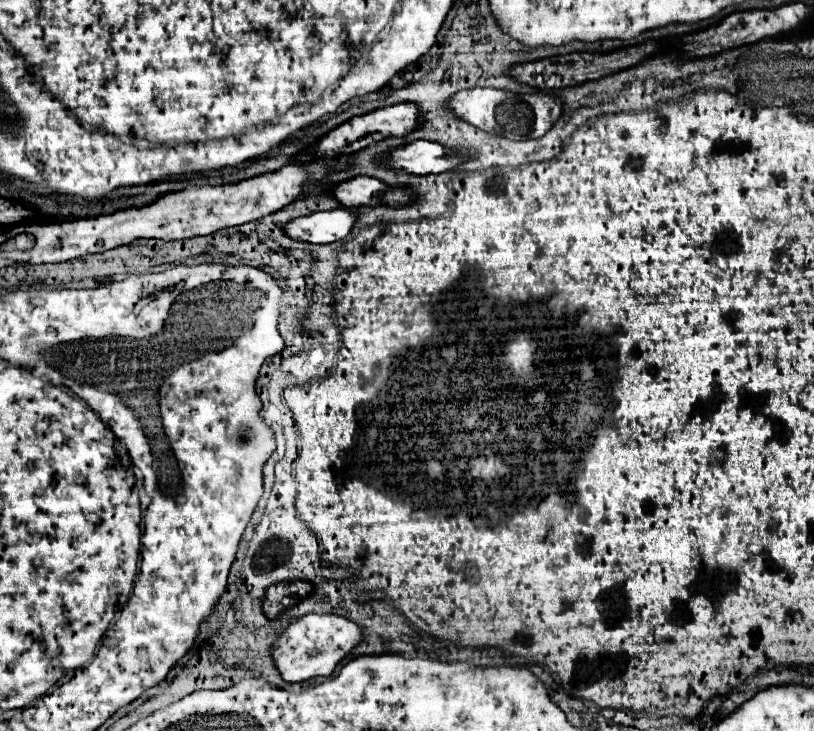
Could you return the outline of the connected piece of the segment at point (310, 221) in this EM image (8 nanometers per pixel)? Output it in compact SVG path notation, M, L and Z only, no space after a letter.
M339 208L331 212L315 212L303 218L291 220L283 232L291 236L291 240L309 242L309 244L331 244L343 240L355 222L355 212L349 208Z

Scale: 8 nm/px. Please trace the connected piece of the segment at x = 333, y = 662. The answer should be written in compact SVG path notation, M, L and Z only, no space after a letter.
M305 614L291 618L287 628L273 642L273 662L285 682L303 682L315 676L329 676L335 666L361 642L361 628L337 614Z

